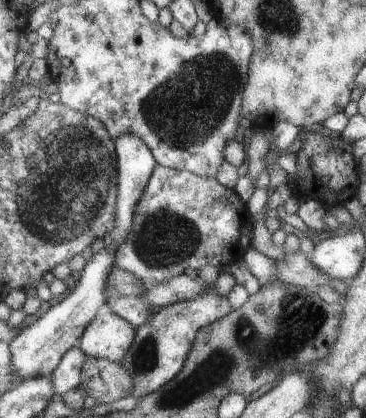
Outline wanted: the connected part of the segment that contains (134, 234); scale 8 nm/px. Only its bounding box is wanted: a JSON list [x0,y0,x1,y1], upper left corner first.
[116,164,255,288]

